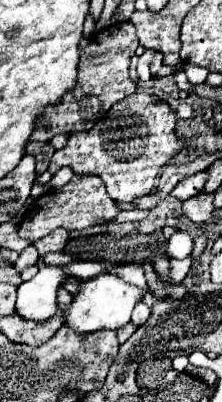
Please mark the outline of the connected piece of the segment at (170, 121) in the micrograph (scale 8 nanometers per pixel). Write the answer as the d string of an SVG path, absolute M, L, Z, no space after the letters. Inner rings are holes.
M136 91L134 95L128 95L122 101L114 103L114 107L106 113L106 117L100 119L90 131L72 133L68 137L68 143L62 149L54 151L48 171L54 175L62 167L70 167L76 175L86 175L86 173L98 175L98 177L102 177L108 195L118 203L126 203L126 201L144 197L154 189L154 185L156 185L154 181L160 175L162 165L166 165L180 151L180 147L182 147L182 143L180 143L180 135L176 133L174 111L166 103L156 103L154 95Z

